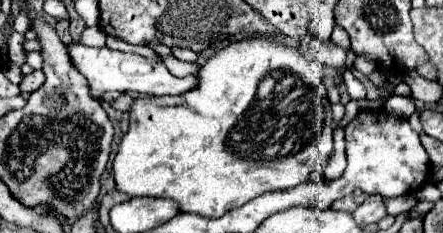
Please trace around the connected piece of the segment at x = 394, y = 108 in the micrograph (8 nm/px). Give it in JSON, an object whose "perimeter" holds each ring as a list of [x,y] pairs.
{"perimeter":[[[397,94],[391,96],[383,108],[385,108],[385,112],[389,112],[389,116],[395,116],[395,118],[409,118],[415,112],[413,98],[405,98],[405,96],[397,96]]]}

